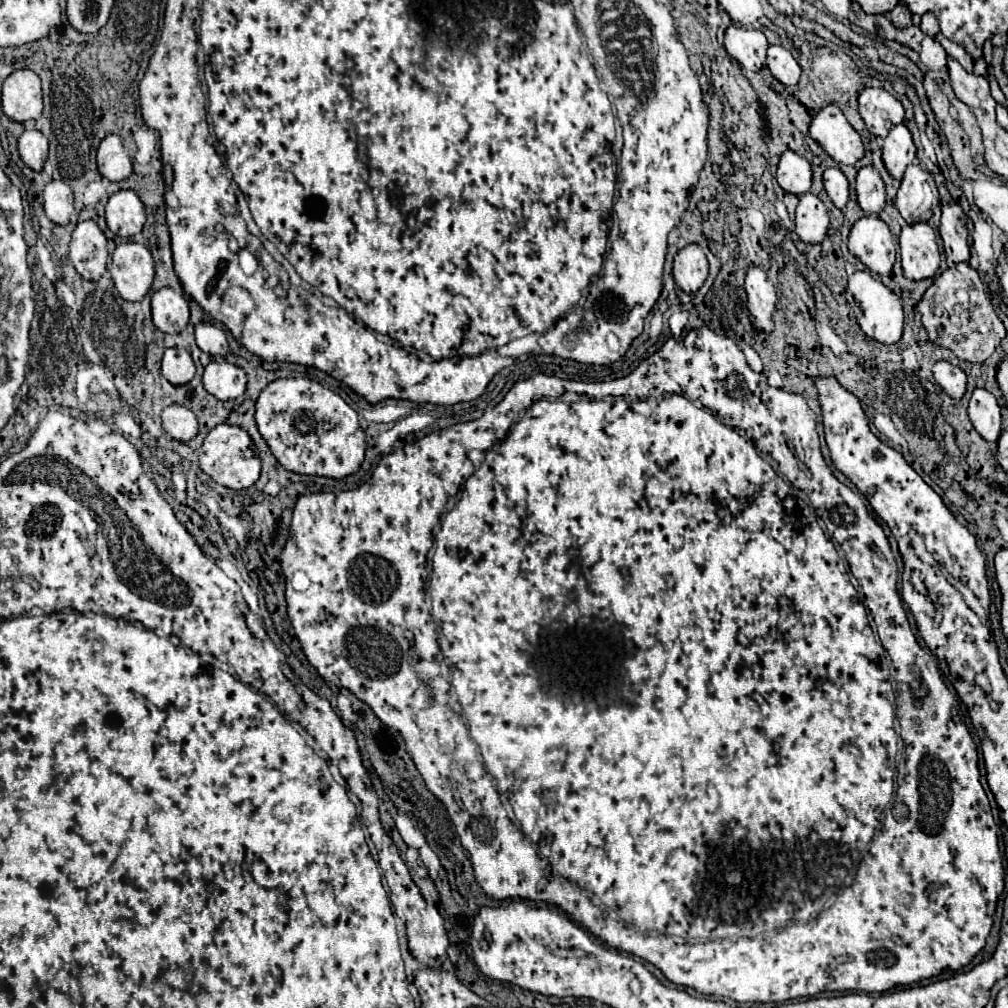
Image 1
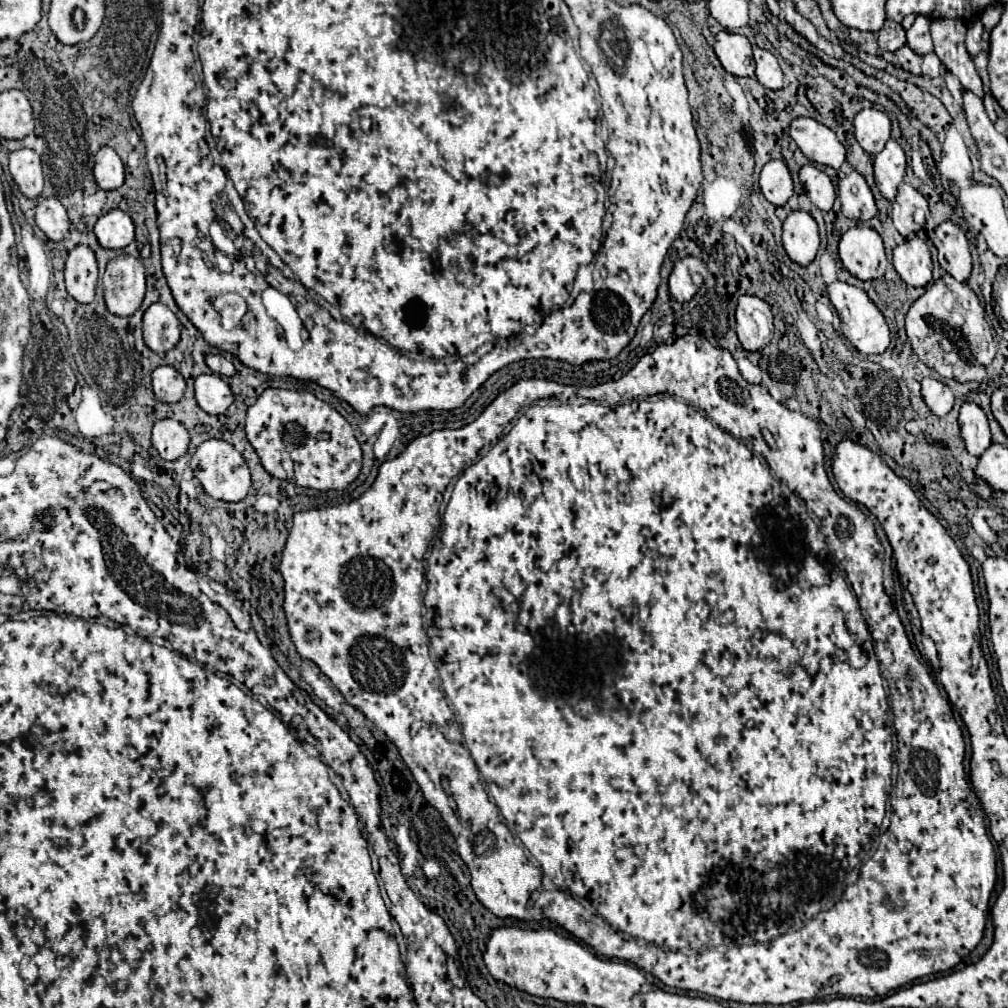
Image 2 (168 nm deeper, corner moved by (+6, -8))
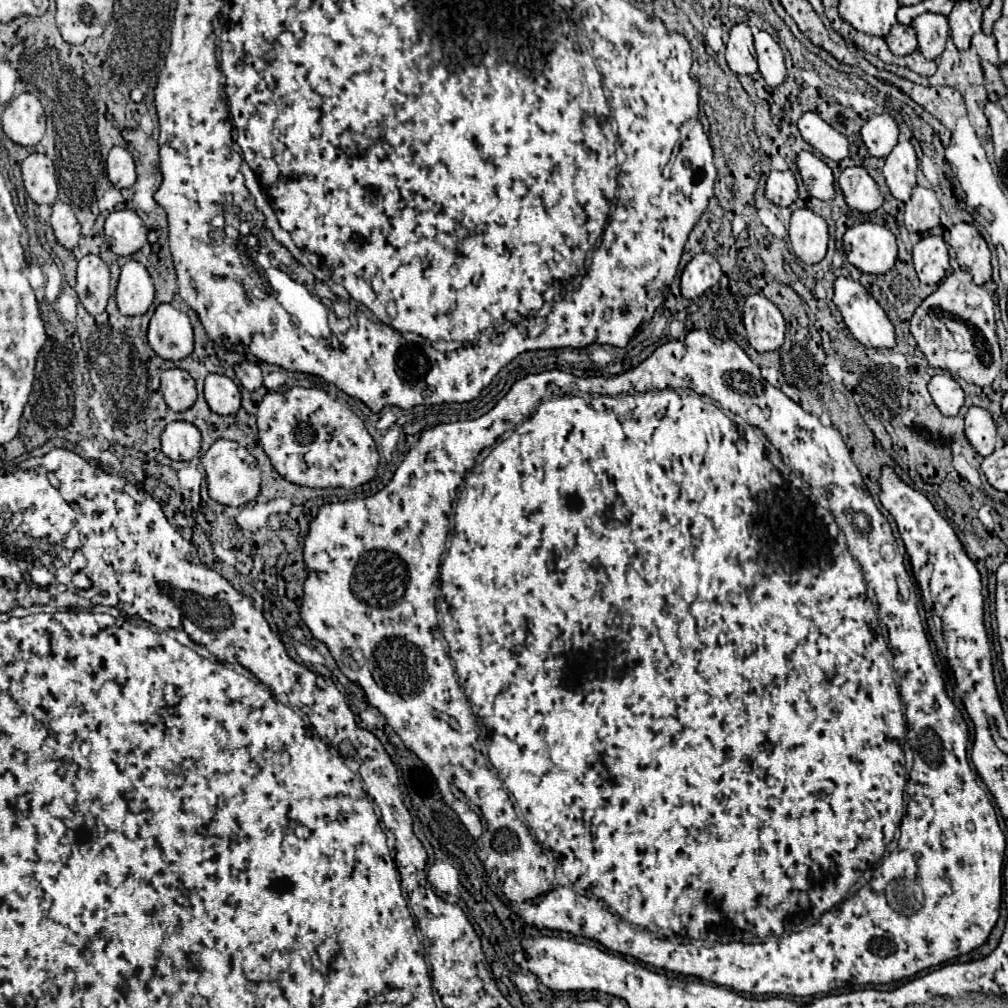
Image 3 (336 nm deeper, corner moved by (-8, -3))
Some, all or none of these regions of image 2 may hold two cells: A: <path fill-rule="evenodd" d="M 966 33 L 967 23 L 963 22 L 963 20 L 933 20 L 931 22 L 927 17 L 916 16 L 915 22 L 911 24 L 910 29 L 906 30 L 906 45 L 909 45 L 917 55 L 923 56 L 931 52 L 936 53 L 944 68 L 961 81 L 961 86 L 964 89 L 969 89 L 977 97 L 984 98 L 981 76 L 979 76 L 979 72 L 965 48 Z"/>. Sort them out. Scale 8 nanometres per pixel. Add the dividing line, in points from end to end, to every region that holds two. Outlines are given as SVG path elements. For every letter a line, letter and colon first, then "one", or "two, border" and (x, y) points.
A: two, border (932, 22), (929, 25), (929, 35), (934, 51)

